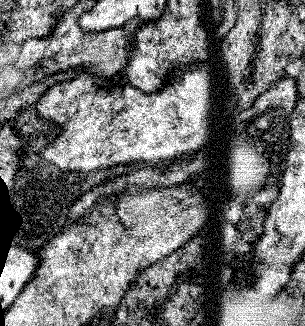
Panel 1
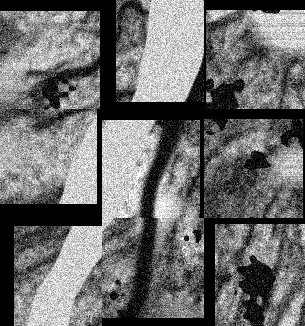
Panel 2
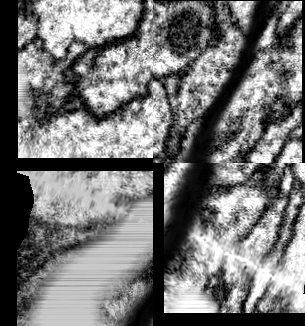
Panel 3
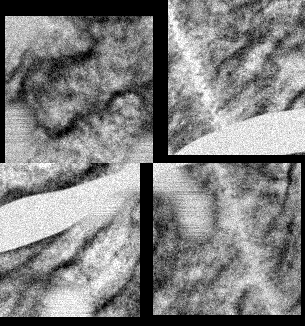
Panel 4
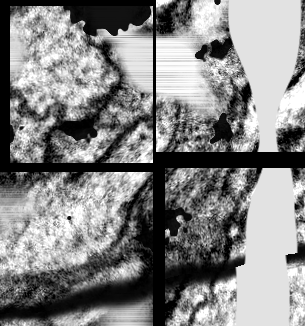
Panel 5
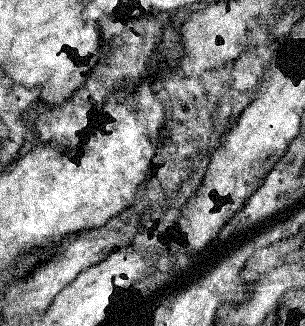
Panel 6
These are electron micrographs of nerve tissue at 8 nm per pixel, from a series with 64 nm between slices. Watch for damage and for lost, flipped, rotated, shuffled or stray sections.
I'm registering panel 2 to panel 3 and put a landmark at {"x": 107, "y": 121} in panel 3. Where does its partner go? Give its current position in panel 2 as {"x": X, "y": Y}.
{"x": 46, "y": 129}

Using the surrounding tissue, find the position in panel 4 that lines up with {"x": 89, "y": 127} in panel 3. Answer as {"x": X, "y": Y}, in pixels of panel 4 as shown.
{"x": 51, "y": 139}

